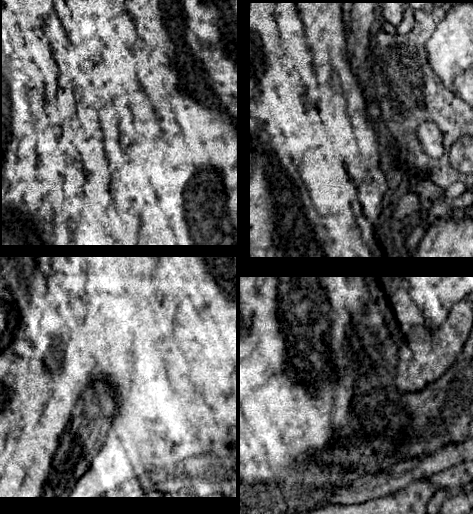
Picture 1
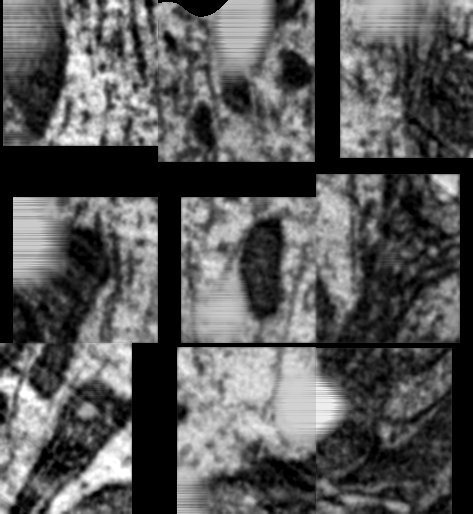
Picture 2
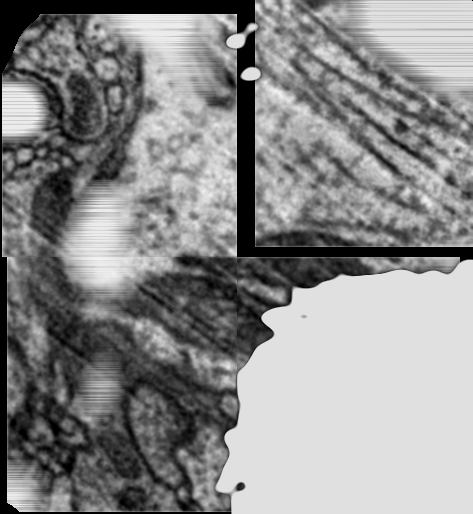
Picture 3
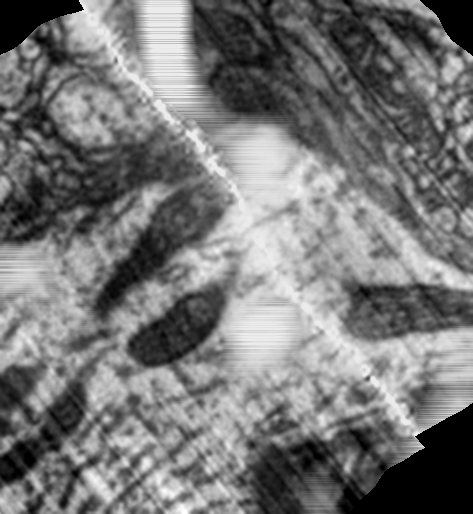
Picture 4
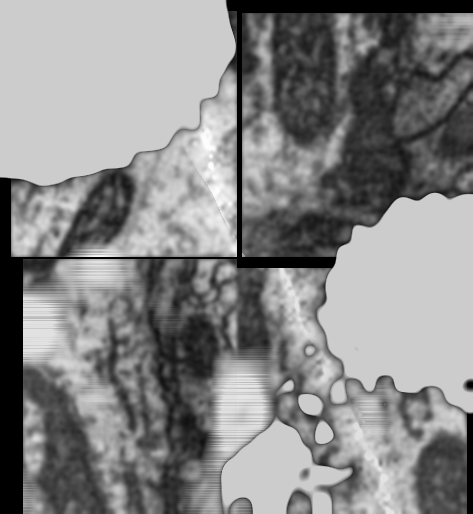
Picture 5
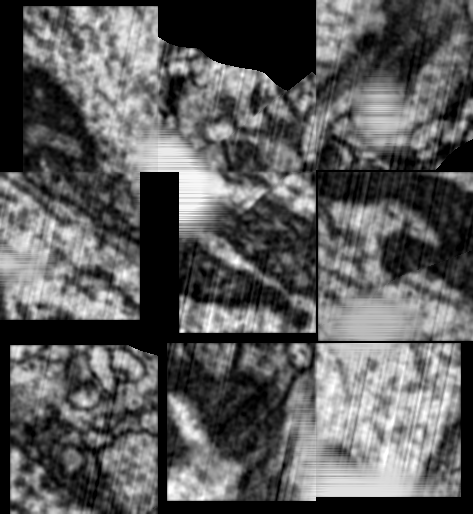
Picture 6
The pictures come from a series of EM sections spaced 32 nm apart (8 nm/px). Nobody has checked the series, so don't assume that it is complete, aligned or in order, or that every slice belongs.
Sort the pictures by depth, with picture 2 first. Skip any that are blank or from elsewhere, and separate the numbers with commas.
2, 4, 1, 5, 6, 3

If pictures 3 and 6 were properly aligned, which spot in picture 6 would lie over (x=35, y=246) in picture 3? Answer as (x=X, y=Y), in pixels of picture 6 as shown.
(x=416, y=50)

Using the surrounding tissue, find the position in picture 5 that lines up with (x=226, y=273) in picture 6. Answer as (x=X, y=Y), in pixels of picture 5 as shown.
(x=247, y=46)

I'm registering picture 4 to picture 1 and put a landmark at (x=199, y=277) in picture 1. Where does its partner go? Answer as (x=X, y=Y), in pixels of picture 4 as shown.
(x=239, y=302)

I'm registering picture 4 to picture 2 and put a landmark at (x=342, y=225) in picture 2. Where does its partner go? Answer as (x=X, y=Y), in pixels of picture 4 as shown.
(x=91, y=250)

